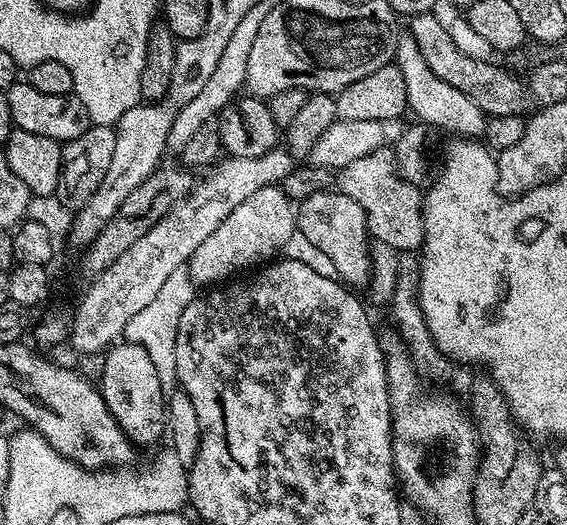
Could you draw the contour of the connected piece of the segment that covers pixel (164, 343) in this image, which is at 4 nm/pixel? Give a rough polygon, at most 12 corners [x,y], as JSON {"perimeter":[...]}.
{"perimeter":[[172,271],[156,299],[126,324],[148,351],[166,395],[179,388],[176,335],[196,286]]}

